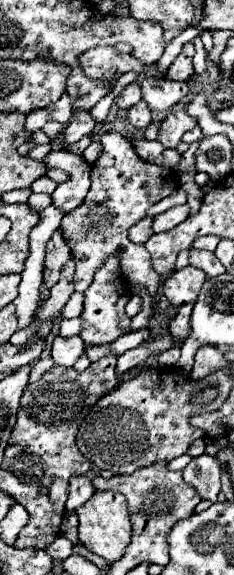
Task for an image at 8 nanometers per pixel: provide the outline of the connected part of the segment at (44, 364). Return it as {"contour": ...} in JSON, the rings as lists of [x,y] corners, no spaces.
{"contour":[[[46,357],[46,359],[38,359],[38,363],[32,367],[32,377],[30,377],[30,383],[34,383],[34,381],[38,381],[50,367],[54,365],[54,361],[50,359],[50,357]]]}

